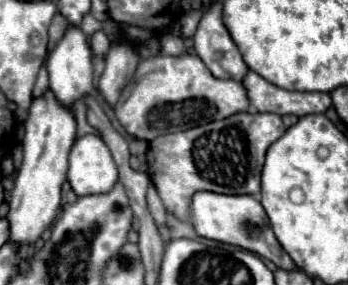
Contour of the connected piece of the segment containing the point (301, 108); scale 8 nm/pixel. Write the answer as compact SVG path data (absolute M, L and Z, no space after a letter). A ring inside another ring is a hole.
M255 71L247 73L247 79L243 79L243 85L251 99L251 105L257 107L257 111L267 111L267 113L277 113L277 115L291 113L291 115L303 117L311 113L325 113L331 107L329 93L287 91L265 81Z

